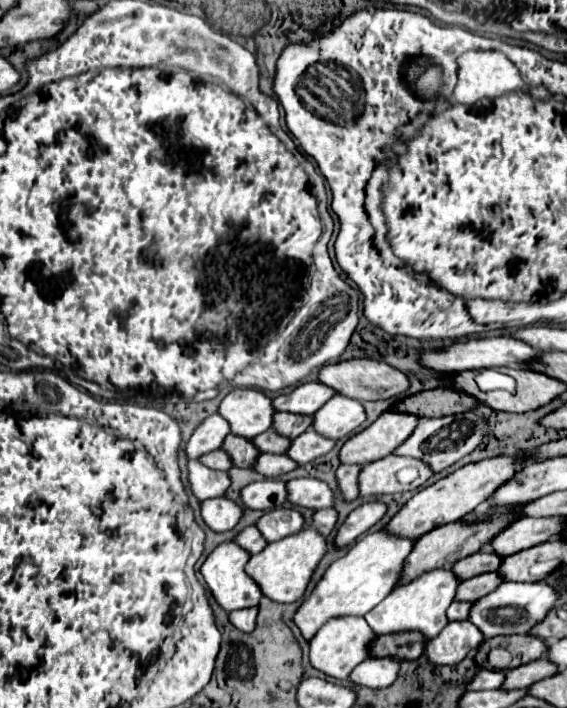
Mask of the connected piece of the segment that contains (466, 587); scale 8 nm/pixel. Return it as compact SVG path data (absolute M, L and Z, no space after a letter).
M488 572L488 574L478 574L474 578L462 580L458 590L456 590L456 598L460 602L474 602L486 594L490 594L492 590L496 590L496 586L502 582L502 578L496 572Z

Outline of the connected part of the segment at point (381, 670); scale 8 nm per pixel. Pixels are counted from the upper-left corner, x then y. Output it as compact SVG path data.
M366 658L360 662L360 666L356 666L356 670L352 670L350 682L354 686L366 686L372 690L388 688L396 680L398 668L400 664L392 662L392 658Z

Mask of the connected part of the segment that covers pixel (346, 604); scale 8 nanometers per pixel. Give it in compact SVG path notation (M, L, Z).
M374 532L366 534L318 580L310 596L302 602L302 606L294 614L294 624L298 626L304 640L310 640L328 620L332 618L344 618L344 616L366 616L378 602L382 602L388 592L394 590L406 554L412 552L414 540L406 538L392 538L390 534Z

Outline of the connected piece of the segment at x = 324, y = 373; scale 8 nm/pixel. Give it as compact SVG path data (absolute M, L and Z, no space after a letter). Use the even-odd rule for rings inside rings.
M360 358L360 360L344 360L344 362L328 364L328 366L324 366L318 372L318 382L322 382L328 388L332 388L336 394L354 398L358 402L392 398L392 396L398 396L398 394L406 392L408 386L410 386L408 378L400 370L396 370L396 368L388 366L388 364L376 362L376 360L366 360L366 358Z

